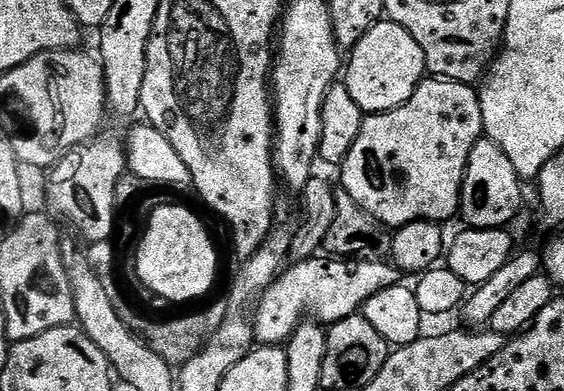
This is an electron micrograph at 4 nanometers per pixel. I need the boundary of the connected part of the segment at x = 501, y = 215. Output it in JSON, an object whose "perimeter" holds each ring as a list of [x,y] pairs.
{"perimeter":[[[487,138],[480,139],[474,146],[474,150],[470,150],[470,158],[464,171],[464,185],[460,191],[459,219],[464,219],[463,223],[470,228],[504,228],[508,226],[508,223],[519,214],[520,207],[524,204],[523,186],[525,187],[516,169],[516,164],[510,162],[510,158],[506,158],[506,154],[502,154],[502,146],[498,146]]]}

